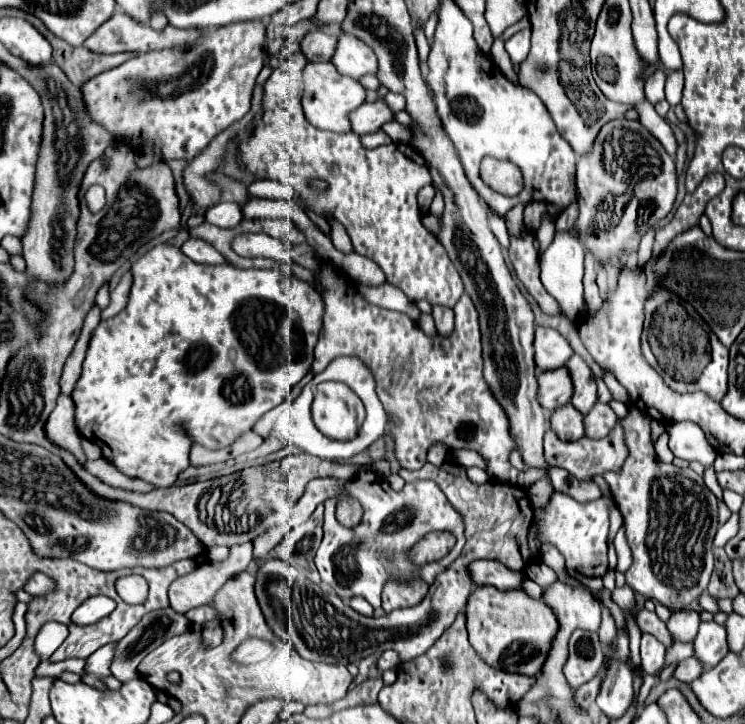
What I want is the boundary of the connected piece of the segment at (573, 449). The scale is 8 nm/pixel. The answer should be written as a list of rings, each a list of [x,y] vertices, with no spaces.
[[[621,423],[603,439],[591,439],[591,437],[583,437],[577,441],[561,441],[553,429],[547,427],[545,431],[545,461],[553,467],[563,467],[569,473],[573,473],[577,479],[585,479],[591,481],[595,475],[603,475],[605,471],[619,471],[623,461],[625,461],[625,441],[623,441],[623,429]]]

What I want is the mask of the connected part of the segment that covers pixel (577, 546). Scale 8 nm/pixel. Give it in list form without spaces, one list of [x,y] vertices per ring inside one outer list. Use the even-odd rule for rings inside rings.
[[[551,493],[547,505],[535,511],[537,539],[549,543],[565,557],[567,569],[575,569],[587,577],[603,577],[607,571],[607,533],[609,533],[609,511],[613,501],[599,497],[597,501],[579,503],[567,493]]]

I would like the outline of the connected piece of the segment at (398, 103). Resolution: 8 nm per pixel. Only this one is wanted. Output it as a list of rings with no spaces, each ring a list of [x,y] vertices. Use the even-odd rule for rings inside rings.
[[[387,93],[387,95],[385,95],[385,103],[387,103],[389,109],[393,109],[395,113],[405,111],[405,97],[401,97],[399,93]]]

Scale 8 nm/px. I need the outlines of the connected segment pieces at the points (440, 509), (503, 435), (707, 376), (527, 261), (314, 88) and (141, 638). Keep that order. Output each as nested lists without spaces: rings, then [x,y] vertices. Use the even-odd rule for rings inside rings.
[[[373,473],[371,479],[361,475],[343,485],[347,497],[353,497],[363,507],[363,519],[357,527],[345,527],[335,517],[337,499],[331,497],[325,501],[325,525],[323,525],[323,543],[317,549],[315,565],[319,569],[321,581],[331,585],[333,591],[349,603],[351,597],[367,599],[375,609],[381,607],[381,589],[385,581],[391,577],[409,580],[419,577],[429,585],[433,584],[437,573],[443,573],[451,561],[455,561],[465,545],[465,525],[461,521],[461,513],[449,505],[447,497],[441,493],[435,481],[415,481],[407,483],[401,491],[393,491],[385,477]],[[429,531],[451,531],[457,537],[457,545],[453,551],[435,563],[415,568],[407,559],[407,551]]]
[[[321,261],[317,269],[317,279],[327,289],[323,293],[325,315],[323,315],[323,329],[319,335],[319,343],[315,347],[315,361],[313,371],[321,373],[335,357],[353,355],[367,363],[373,371],[377,381],[377,395],[385,407],[385,411],[397,421],[391,429],[395,437],[395,453],[405,469],[419,469],[423,467],[427,447],[431,443],[443,441],[451,451],[453,449],[475,449],[487,463],[487,475],[497,483],[517,485],[519,471],[509,465],[509,453],[517,449],[515,439],[509,431],[509,417],[505,409],[501,409],[499,401],[495,401],[487,381],[483,379],[483,355],[481,355],[481,329],[479,329],[479,315],[469,301],[469,295],[463,293],[457,305],[453,307],[455,313],[455,331],[449,337],[427,337],[405,313],[383,309],[377,305],[367,303],[359,293],[355,283],[343,271],[335,269],[331,263]]]
[[[712,331],[709,333],[709,343],[711,345],[709,365],[705,365],[705,369],[701,369],[701,377],[697,377],[697,381],[673,381],[673,377],[669,377],[669,373],[665,373],[665,383],[671,389],[675,389],[679,393],[705,391],[715,401],[721,401],[725,397],[729,349],[727,349],[727,353],[723,351],[723,345],[719,343],[719,339]]]
[[[521,227],[521,235],[519,237],[511,235],[509,241],[511,241],[509,259],[513,263],[515,275],[525,285],[525,289],[533,295],[533,299],[537,301],[537,305],[541,307],[543,313],[557,315],[559,313],[559,305],[545,291],[545,287],[541,285],[541,279],[539,279],[539,259],[535,261],[535,255],[539,257],[539,253],[537,253],[537,249],[533,245],[533,235],[525,227]]]
[[[309,63],[303,69],[303,111],[311,125],[333,133],[349,133],[349,113],[365,103],[365,87],[353,79],[337,73],[333,63]]]
[[[159,609],[159,611],[151,611],[147,613],[115,647],[115,657],[113,657],[113,663],[111,663],[111,673],[113,677],[117,677],[121,683],[125,681],[131,681],[133,677],[139,677],[137,673],[137,665],[141,663],[141,659],[151,653],[155,647],[159,647],[163,641],[167,641],[169,637],[173,635],[179,635],[183,631],[189,629],[189,621],[175,613],[173,609]]]

